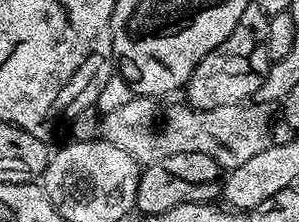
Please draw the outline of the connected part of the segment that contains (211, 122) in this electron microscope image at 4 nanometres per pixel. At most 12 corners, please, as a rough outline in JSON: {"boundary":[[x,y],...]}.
{"boundary":[[148,96],[101,139],[145,166],[203,152],[224,170],[271,143],[273,104],[200,110]]}

